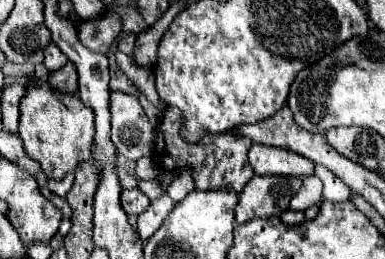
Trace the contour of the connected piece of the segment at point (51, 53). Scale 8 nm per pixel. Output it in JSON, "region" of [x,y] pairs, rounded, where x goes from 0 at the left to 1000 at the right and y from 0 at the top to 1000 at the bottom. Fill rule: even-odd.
{"region":[[[127,170],[122,193],[117,193],[117,255],[122,255],[122,270],[143,278],[148,263],[158,263],[169,247],[174,247],[174,216],[143,170]]]}

